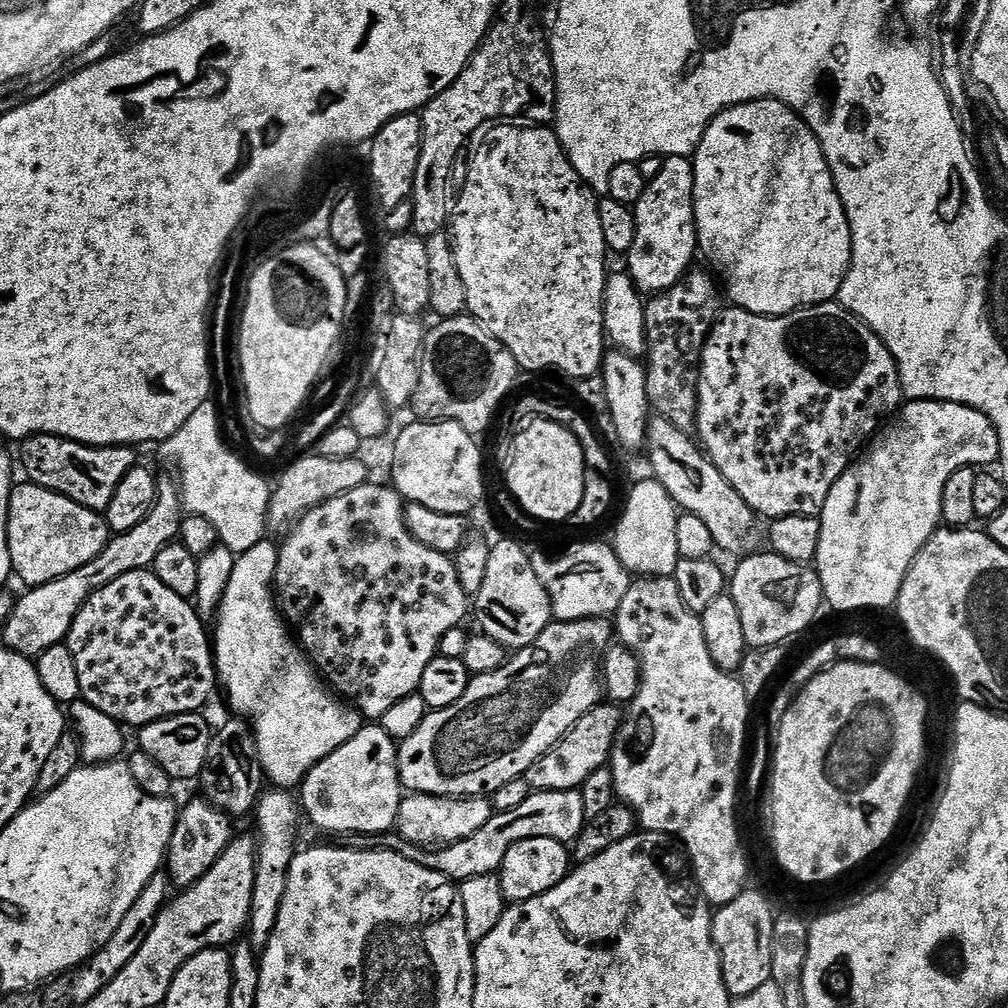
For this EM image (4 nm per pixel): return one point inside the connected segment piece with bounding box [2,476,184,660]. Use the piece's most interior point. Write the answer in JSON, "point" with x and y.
{"point":[42,618]}

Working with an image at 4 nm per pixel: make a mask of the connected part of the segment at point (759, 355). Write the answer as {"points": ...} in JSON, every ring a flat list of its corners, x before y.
{"points":[[838,302,811,304,809,308,799,308,798,311,785,316,759,316,747,312,745,308,735,306,729,309,729,312,724,310,719,313,716,323,712,326,712,333,708,335,708,341,704,343,704,352,700,356,696,419,698,443,712,464,718,466,726,482,730,482,730,486,734,486,734,490,742,494,742,498,752,507,757,517,768,516,769,521,787,516,819,517,820,511,826,506,826,498,834,482,842,478,842,474,852,465,853,460,857,459,861,449,877,435,881,425,901,407,905,399,896,359,892,357,885,344,868,329,868,325,863,324,852,312,847,312]]}

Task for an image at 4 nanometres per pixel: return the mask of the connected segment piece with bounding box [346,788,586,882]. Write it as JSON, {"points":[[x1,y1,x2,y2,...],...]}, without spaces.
{"points":[[571,788,565,792,546,792,536,790,526,798,520,806,505,812,496,812,478,834,470,834,470,838,462,838,453,844,443,845,439,850,428,846,411,844,403,840,399,834,377,834,375,836,349,835,346,840,350,848,382,848,390,852,401,852,406,858,426,866,430,870,440,872,453,882,478,878,482,874,499,873,502,858,506,858,506,850,526,838,554,838,565,842,575,841,585,826,582,810,582,794]]}

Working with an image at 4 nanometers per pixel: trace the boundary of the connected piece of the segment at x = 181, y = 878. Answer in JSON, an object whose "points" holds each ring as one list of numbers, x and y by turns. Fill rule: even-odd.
{"points":[[203,798,192,800,185,808,179,809,166,857,166,874,177,889,191,888,212,869,214,862,218,862,220,855,228,849,228,845,234,839,232,824,233,817,223,808,215,808]]}

